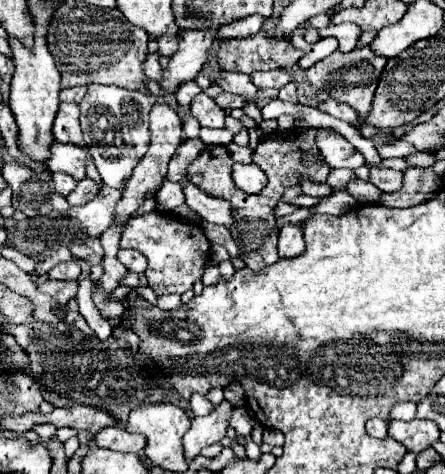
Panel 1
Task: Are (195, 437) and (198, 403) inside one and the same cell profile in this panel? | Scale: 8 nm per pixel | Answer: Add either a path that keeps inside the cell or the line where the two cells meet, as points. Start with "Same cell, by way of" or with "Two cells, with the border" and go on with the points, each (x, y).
Two cells, with the border (195, 417), (207, 416), (209, 413), (212, 413), (215, 410), (215, 406)

